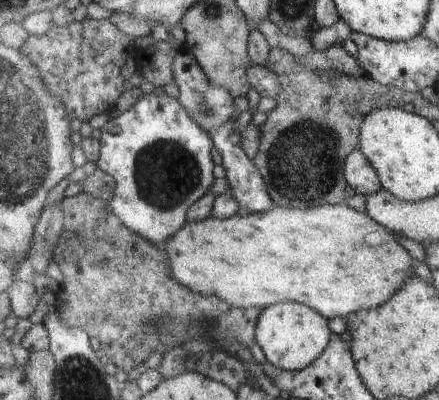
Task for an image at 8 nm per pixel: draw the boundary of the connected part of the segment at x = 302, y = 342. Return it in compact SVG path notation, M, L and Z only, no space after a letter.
M296 301L270 306L259 319L257 342L267 360L282 370L296 372L312 366L331 345L332 337L329 319L311 306Z

